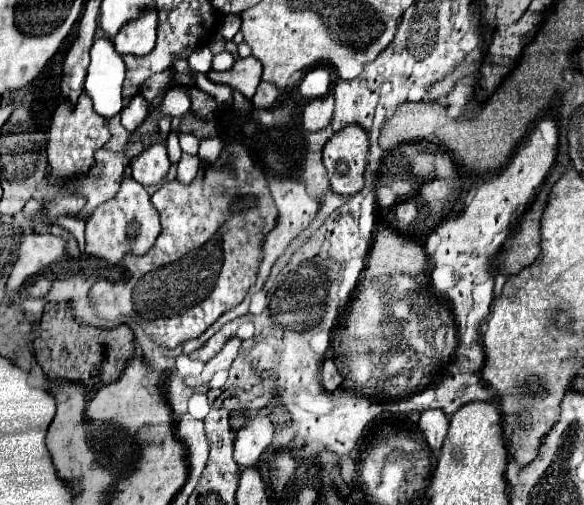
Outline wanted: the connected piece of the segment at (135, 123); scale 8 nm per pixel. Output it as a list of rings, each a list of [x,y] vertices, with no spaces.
[[[135,95],[131,99],[131,103],[121,111],[121,125],[127,129],[127,131],[135,131],[143,119],[145,119],[145,113],[147,113],[147,107],[149,103],[141,97],[141,95]]]

